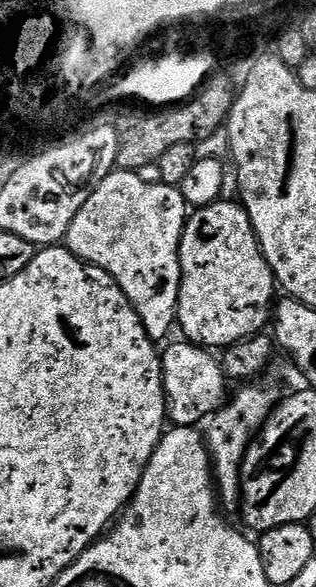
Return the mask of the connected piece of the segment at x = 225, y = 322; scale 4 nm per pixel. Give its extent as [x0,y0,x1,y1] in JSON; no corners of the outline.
[177,200,279,348]

